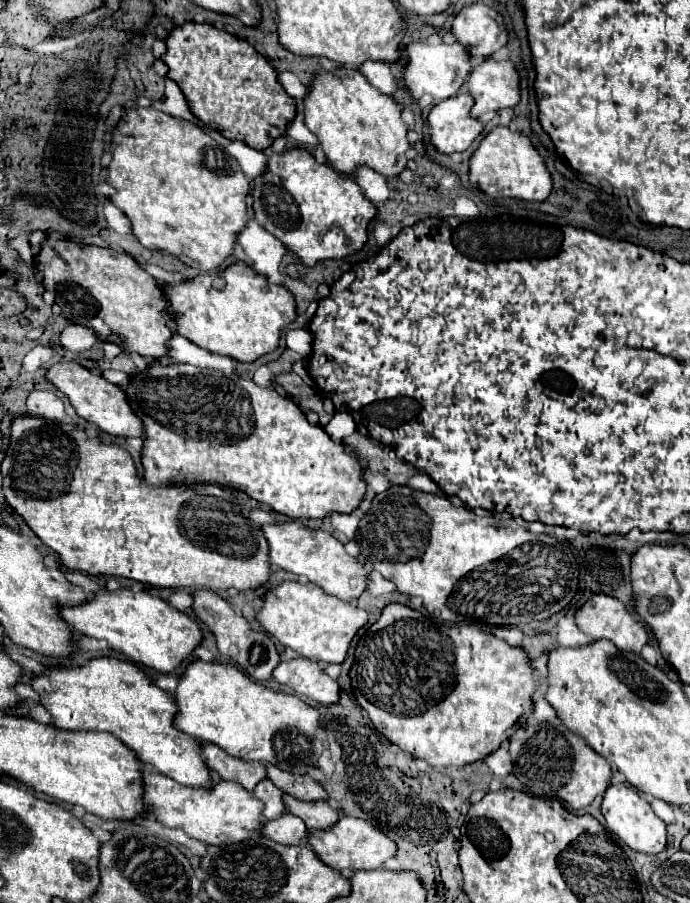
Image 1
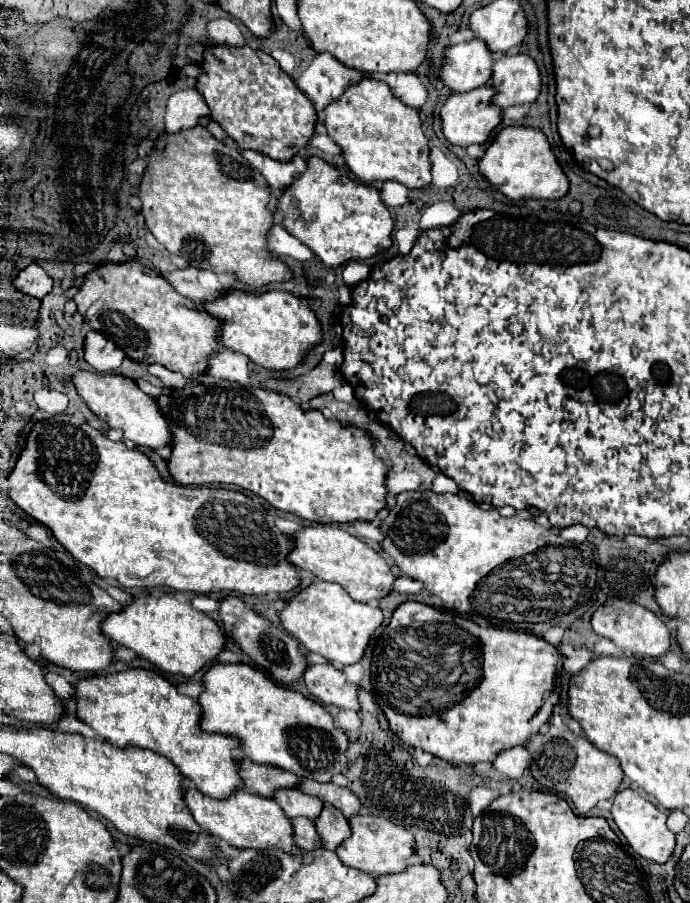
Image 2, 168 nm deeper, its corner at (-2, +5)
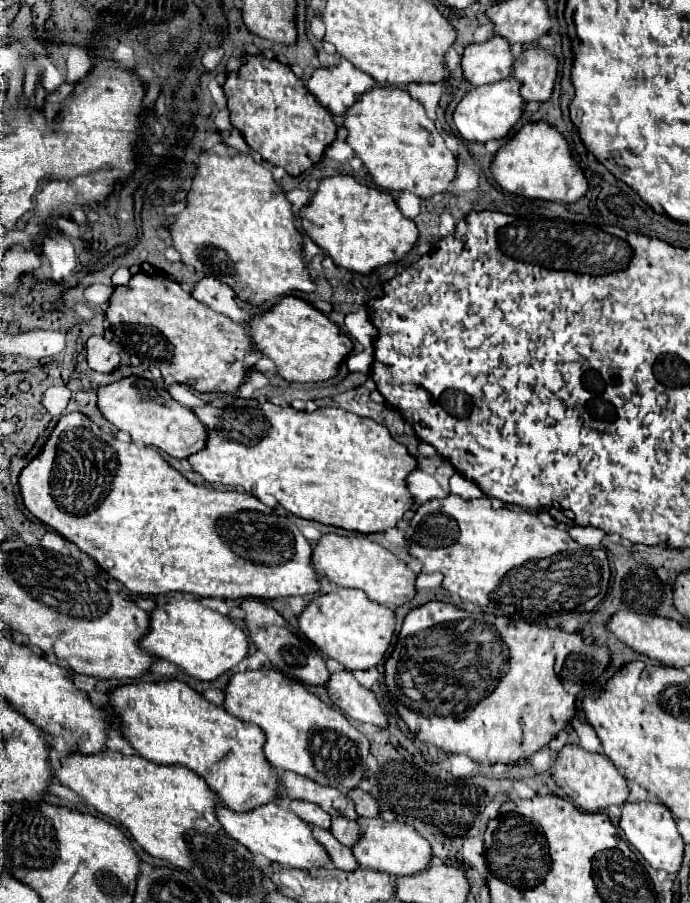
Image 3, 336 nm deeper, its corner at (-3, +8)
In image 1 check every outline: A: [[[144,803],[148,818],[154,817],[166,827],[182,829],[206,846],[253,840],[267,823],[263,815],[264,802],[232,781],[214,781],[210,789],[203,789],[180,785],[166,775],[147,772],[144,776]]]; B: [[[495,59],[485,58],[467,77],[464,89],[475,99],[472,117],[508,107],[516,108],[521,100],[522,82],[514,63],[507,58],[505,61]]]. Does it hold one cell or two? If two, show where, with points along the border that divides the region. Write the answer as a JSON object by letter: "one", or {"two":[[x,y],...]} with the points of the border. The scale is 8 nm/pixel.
{"A":"one","B":"one"}

